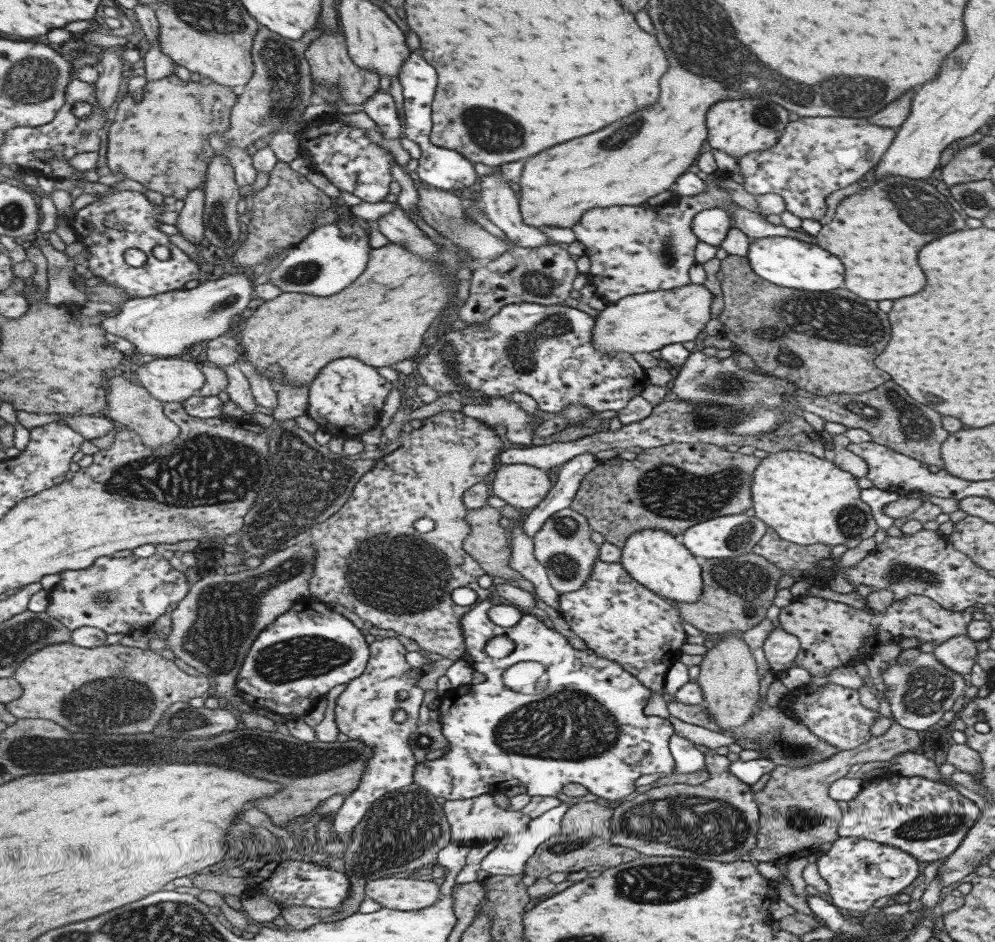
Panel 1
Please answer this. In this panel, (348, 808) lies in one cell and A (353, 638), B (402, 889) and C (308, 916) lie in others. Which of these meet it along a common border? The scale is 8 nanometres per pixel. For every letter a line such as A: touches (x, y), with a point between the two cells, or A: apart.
A: touches (364, 668)
B: apart
C: touches (370, 805)

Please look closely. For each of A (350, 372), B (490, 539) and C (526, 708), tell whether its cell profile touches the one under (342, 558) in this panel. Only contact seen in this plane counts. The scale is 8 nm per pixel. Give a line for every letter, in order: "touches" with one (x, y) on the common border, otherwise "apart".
A: apart
B: touches (464, 550)
C: touches (461, 629)

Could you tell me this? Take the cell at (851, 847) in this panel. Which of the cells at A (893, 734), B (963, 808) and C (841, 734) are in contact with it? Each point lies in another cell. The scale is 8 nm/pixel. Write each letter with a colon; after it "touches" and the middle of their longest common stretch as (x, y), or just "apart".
A: touches (831, 841)
B: touches (881, 843)
C: apart

